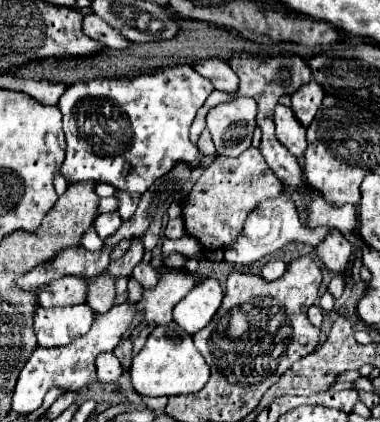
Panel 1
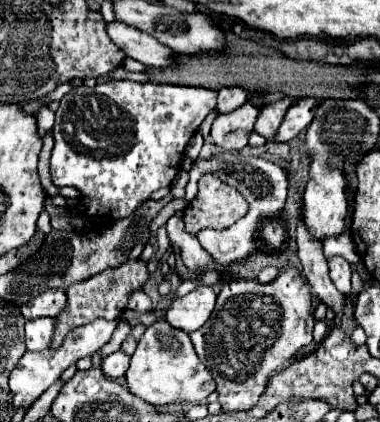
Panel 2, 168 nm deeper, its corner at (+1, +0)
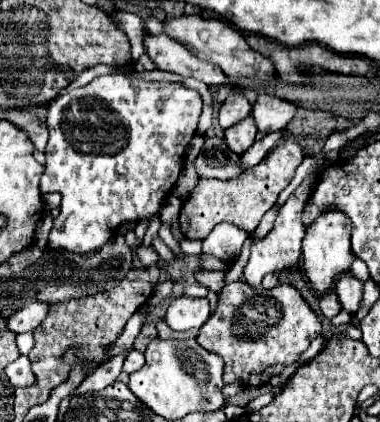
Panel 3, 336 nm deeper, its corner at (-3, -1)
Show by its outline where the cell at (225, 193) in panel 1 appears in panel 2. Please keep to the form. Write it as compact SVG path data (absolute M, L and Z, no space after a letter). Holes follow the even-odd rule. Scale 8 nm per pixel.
M205 173L199 179L199 193L185 209L185 229L197 235L201 229L225 229L247 213L243 195L223 183L215 173Z

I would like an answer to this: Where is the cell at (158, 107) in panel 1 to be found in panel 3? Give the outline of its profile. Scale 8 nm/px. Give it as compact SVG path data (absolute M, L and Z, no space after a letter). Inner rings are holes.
M107 74L107 76L97 76L93 78L87 86L67 92L59 98L55 98L47 108L47 128L49 128L49 142L45 148L45 156L47 156L47 164L45 164L45 172L41 176L41 192L49 194L49 192L59 192L61 194L61 206L59 206L59 216L53 220L53 228L51 228L51 236L49 236L49 250L67 250L67 252L77 252L77 254L85 254L85 252L93 252L97 248L101 248L101 244L105 244L115 228L123 222L135 222L135 220L143 220L147 216L153 216L161 210L163 200L169 196L171 188L175 186L181 170L183 170L183 152L185 146L189 144L189 140L193 138L197 124L199 124L199 116L201 116L201 96L197 90L185 88L183 84L175 84L175 82L155 82L155 80L143 80L143 78L129 78L123 74Z

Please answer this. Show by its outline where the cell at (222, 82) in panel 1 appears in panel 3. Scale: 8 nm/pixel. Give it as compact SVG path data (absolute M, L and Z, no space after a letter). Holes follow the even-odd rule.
M233 92L219 110L219 124L223 130L227 130L229 126L241 122L245 116L251 114L251 104L247 102L247 98L239 92Z

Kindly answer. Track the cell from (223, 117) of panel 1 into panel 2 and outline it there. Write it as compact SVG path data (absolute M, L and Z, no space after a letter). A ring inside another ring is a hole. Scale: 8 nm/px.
M243 103L231 113L219 113L211 127L211 139L223 151L241 151L255 127L259 109L253 103Z

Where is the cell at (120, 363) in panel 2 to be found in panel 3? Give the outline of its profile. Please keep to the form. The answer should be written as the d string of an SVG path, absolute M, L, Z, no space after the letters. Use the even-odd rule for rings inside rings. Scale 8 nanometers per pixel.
M131 350L131 352L129 352L129 356L125 358L123 372L127 372L127 374L137 372L137 370L139 370L143 364L145 364L145 356L143 356L141 352L137 352L137 350Z

